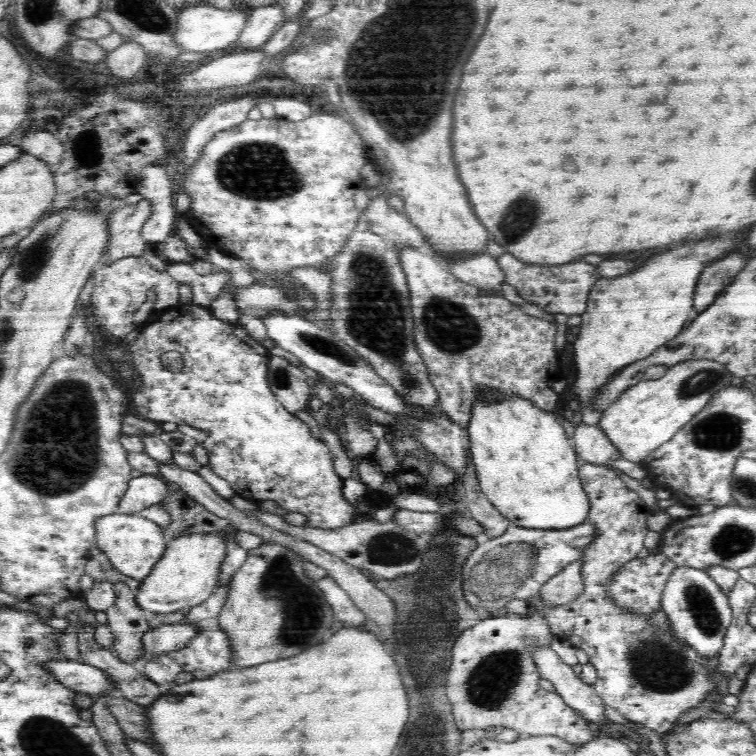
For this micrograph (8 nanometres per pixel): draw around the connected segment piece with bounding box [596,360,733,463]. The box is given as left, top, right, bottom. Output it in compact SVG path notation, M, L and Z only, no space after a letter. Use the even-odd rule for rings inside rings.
M686 360L669 367L659 380L643 378L628 388L598 420L596 426L606 434L621 458L642 463L658 447L669 442L700 413L720 390L731 387L733 375L714 360Z

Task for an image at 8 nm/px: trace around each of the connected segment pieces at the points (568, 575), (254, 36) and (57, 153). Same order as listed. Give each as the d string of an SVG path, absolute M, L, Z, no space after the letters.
M582 559L571 562L546 584L543 584L538 599L544 607L560 606L572 602L583 591L584 583L580 576Z
M279 4L252 8L249 20L238 35L238 50L260 48L286 22Z
M32 128L28 136L24 136L21 148L24 152L44 159L53 169L60 164L64 147L57 135L40 128Z

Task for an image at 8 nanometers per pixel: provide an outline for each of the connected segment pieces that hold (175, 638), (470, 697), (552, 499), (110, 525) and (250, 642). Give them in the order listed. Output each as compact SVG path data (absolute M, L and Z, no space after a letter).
M198 623L163 624L151 628L142 636L142 653L147 660L161 654L172 654L174 651L186 647L186 644L200 632Z
M535 608L530 609L527 614L500 614L499 616L482 618L480 622L477 622L473 627L467 628L454 644L452 650L452 662L450 670L447 672L446 677L446 699L448 699L449 707L453 709L453 718L458 727L458 730L468 730L474 728L490 728L490 726L504 726L506 728L512 728L519 733L529 734L530 736L542 736L542 735L554 735L561 739L564 739L570 743L584 744L590 739L593 739L596 733L588 729L588 720L584 719L582 713L575 711L574 708L570 708L564 699L558 693L548 693L544 689L540 688L540 680L543 680L540 676L539 670L537 669L536 663L534 662L533 655L538 648L550 647L552 640L555 637L551 632L551 627L547 623L547 620L543 617L543 614Z
M520 396L496 401L481 398L474 404L467 431L469 458L479 477L481 491L487 500L506 517L512 525L520 528L562 529L572 528L586 521L590 513L588 493L578 476L576 453L562 424L553 412L537 408Z
M114 513L98 518L94 524L96 529L96 547L110 560L110 564L126 576L142 581L152 572L154 564L162 558L167 548L162 526L140 516L138 513Z
M268 540L248 550L245 563L232 575L229 595L217 616L219 627L230 640L233 666L248 668L296 656L320 644L330 632L335 620L333 608L316 581L304 574L304 560L291 548Z

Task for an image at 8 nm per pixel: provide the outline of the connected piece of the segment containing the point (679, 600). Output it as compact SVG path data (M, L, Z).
M679 566L671 572L661 595L661 608L676 639L715 661L724 648L724 636L732 622L731 606L720 585L706 573L706 569Z

